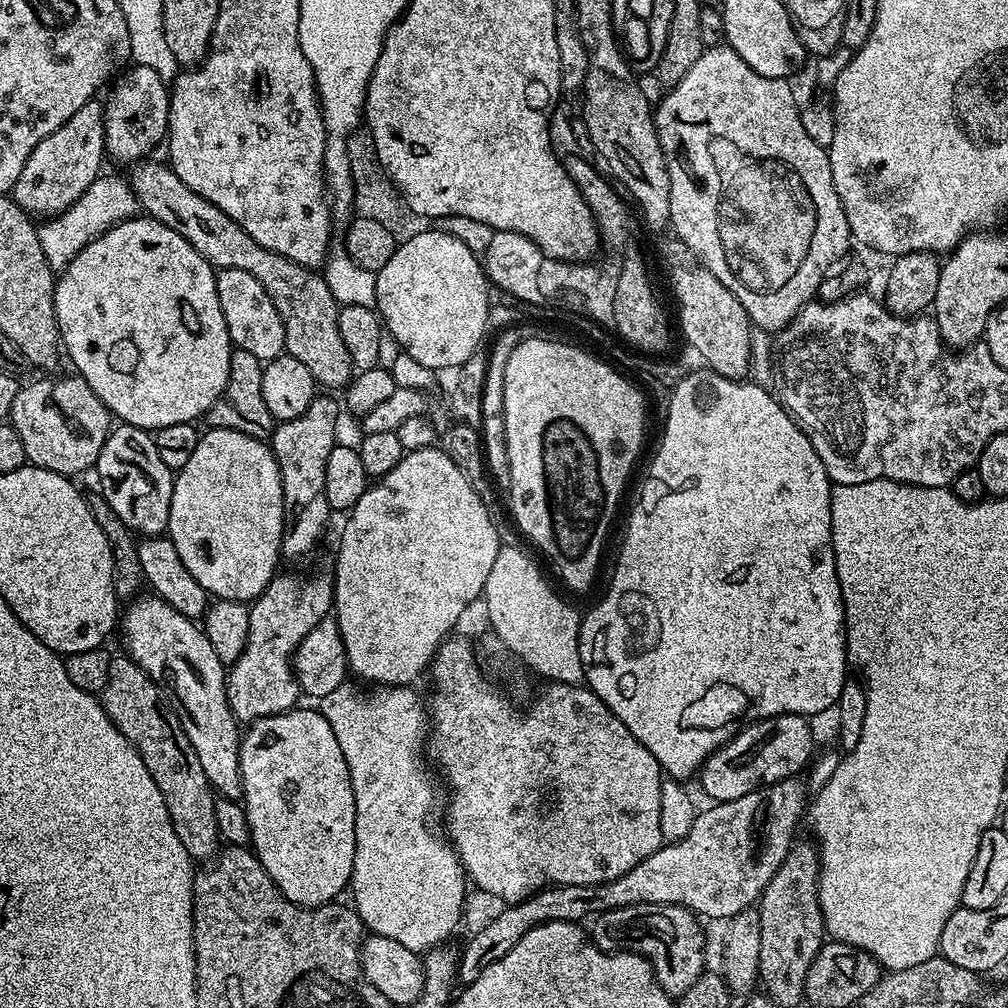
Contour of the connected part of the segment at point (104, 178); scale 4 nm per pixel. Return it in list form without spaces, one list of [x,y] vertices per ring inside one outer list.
[[[101,174],[94,182],[90,182],[90,186],[86,186],[86,194],[82,194],[78,202],[74,202],[65,212],[47,217],[37,227],[36,233],[42,242],[42,254],[46,254],[46,262],[50,262],[54,270],[63,270],[86,245],[94,242],[94,238],[106,234],[106,230],[123,220],[133,219],[137,212],[136,195],[132,192],[131,183],[127,179],[119,180],[116,176]]]

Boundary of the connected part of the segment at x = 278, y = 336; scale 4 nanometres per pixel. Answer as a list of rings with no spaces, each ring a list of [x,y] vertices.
[[[221,268],[216,272],[218,306],[222,306],[222,318],[226,318],[226,330],[232,339],[233,349],[241,348],[246,354],[254,354],[261,362],[273,360],[284,352],[284,327],[270,294],[258,282],[258,278],[246,274],[246,270]]]

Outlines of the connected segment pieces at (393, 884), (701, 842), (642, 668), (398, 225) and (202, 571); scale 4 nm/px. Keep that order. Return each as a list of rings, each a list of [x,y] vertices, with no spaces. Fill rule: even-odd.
[[[341,686],[334,690],[334,694],[326,694],[319,701],[318,710],[330,722],[330,730],[334,730],[334,738],[338,738],[338,746],[342,750],[342,758],[346,758],[346,766],[350,770],[350,786],[354,790],[354,866],[350,881],[350,893],[352,892],[351,907],[355,908],[364,923],[365,929],[371,935],[390,938],[406,950],[414,950],[418,954],[426,954],[431,948],[439,948],[444,940],[460,924],[460,915],[464,912],[464,884],[466,885],[466,873],[456,857],[451,843],[446,839],[446,833],[442,827],[441,817],[436,816],[436,784],[428,773],[429,761],[426,759],[426,737],[430,731],[430,716],[426,711],[426,704],[420,701],[420,696],[412,686],[380,686],[369,696],[363,696],[355,692],[349,686]]]
[[[799,775],[786,778],[777,784],[767,784],[764,788],[756,788],[750,794],[742,794],[742,798],[721,800],[713,803],[712,808],[697,811],[694,826],[690,826],[690,834],[681,840],[665,843],[650,858],[642,858],[638,866],[630,869],[625,876],[620,876],[610,884],[591,884],[590,886],[570,886],[562,884],[542,888],[533,892],[526,900],[518,904],[501,907],[497,916],[492,916],[468,941],[464,944],[464,952],[458,956],[458,980],[461,985],[475,984],[479,976],[484,975],[486,969],[502,958],[502,954],[510,954],[518,941],[530,930],[547,926],[550,922],[570,920],[587,921],[593,914],[609,912],[622,906],[635,904],[677,904],[695,912],[697,916],[708,920],[731,921],[739,912],[747,912],[759,901],[760,895],[766,890],[770,878],[782,866],[788,851],[792,849],[797,839],[796,827],[806,816],[806,809],[810,804],[810,792],[800,781]]]
[[[711,370],[701,371],[699,374],[693,374],[685,377],[683,383],[677,384],[672,397],[668,400],[668,425],[664,428],[664,433],[660,436],[660,445],[656,448],[656,457],[652,460],[652,465],[648,468],[648,477],[644,480],[644,485],[640,488],[640,501],[636,504],[636,509],[632,512],[632,517],[628,520],[628,529],[624,532],[624,541],[620,544],[620,553],[616,556],[616,569],[612,572],[612,581],[608,584],[608,593],[593,606],[587,613],[583,613],[580,621],[580,653],[582,654],[582,666],[584,667],[584,679],[587,687],[592,689],[594,695],[603,702],[654,754],[654,758],[660,763],[661,773],[665,777],[681,782],[688,782],[688,779],[695,777],[699,773],[704,761],[708,759],[711,752],[716,752],[727,740],[732,739],[741,728],[754,724],[758,720],[765,720],[771,716],[781,716],[782,714],[794,714],[795,716],[806,716],[815,718],[819,712],[824,712],[833,707],[837,698],[842,694],[842,686],[846,682],[844,676],[850,671],[848,662],[848,649],[844,646],[844,603],[840,593],[840,583],[838,582],[838,570],[836,569],[836,559],[834,558],[834,546],[832,545],[832,523],[830,522],[830,498],[834,487],[831,480],[828,479],[828,471],[818,458],[810,438],[796,424],[795,420],[784,411],[780,405],[779,399],[769,389],[763,388],[761,384],[749,382],[747,379],[731,380],[722,374]]]
[[[357,130],[349,136],[348,157],[350,158],[350,170],[352,171],[354,208],[359,215],[374,218],[374,222],[386,226],[386,230],[390,230],[390,234],[394,234],[397,241],[409,240],[414,238],[414,234],[429,231],[429,217],[414,214],[414,210],[410,210],[407,202],[400,197],[400,191],[393,186],[388,173],[380,165],[376,147],[367,131]]]
[[[208,428],[198,442],[194,455],[190,462],[182,466],[175,473],[172,481],[172,497],[170,498],[170,518],[168,519],[168,530],[166,533],[169,540],[174,542],[174,550],[178,550],[178,558],[194,574],[194,582],[202,586],[209,597],[216,600],[239,600],[251,602],[261,596],[266,586],[277,575],[276,563],[281,563],[280,543],[284,537],[284,499],[282,498],[282,474],[278,470],[278,462],[274,458],[271,447],[265,441],[255,440],[238,430],[226,430],[225,428]]]

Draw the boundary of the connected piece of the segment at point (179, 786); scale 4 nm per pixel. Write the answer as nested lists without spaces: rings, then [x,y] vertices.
[[[116,654],[110,662],[110,678],[98,699],[104,706],[104,713],[138,750],[142,762],[146,762],[150,778],[154,778],[158,790],[162,790],[174,834],[178,834],[189,856],[196,862],[213,859],[222,844],[216,825],[217,799],[206,774],[202,774],[202,762],[198,762],[198,754],[194,754],[194,746],[190,746],[190,738],[186,738],[186,730],[178,722],[161,685],[153,682],[146,670],[127,654]]]

